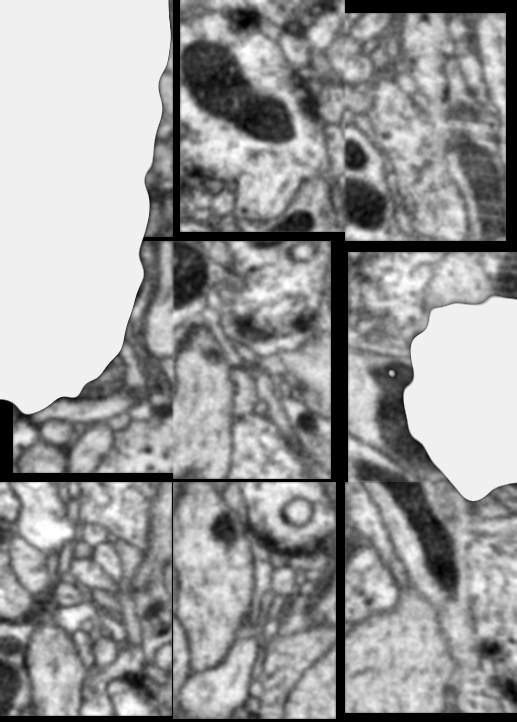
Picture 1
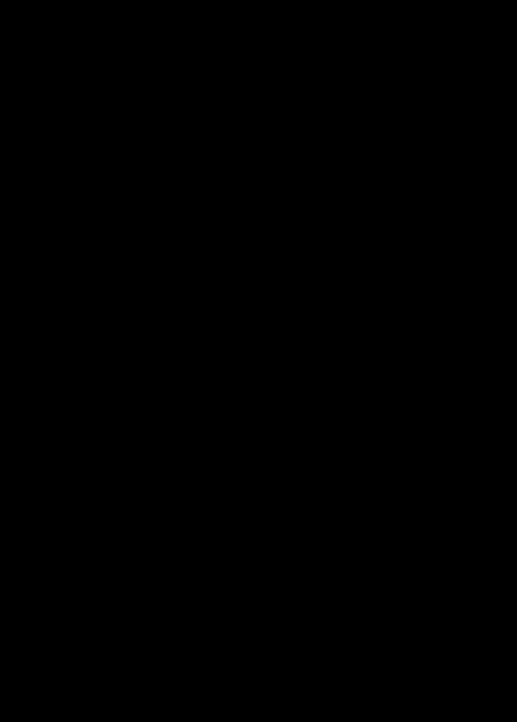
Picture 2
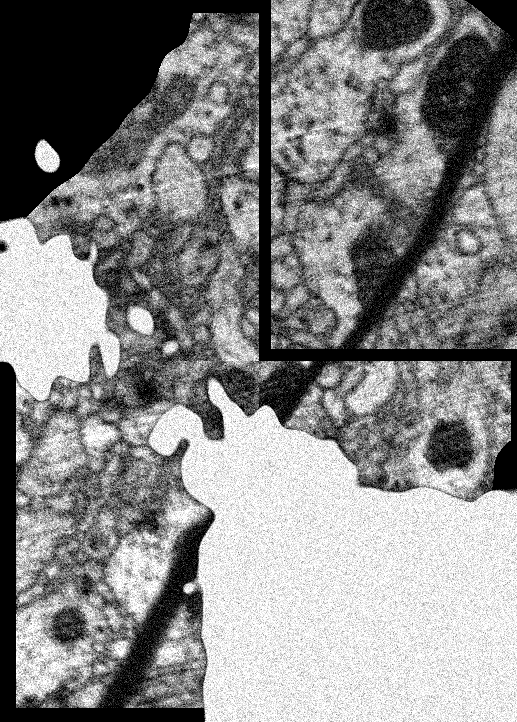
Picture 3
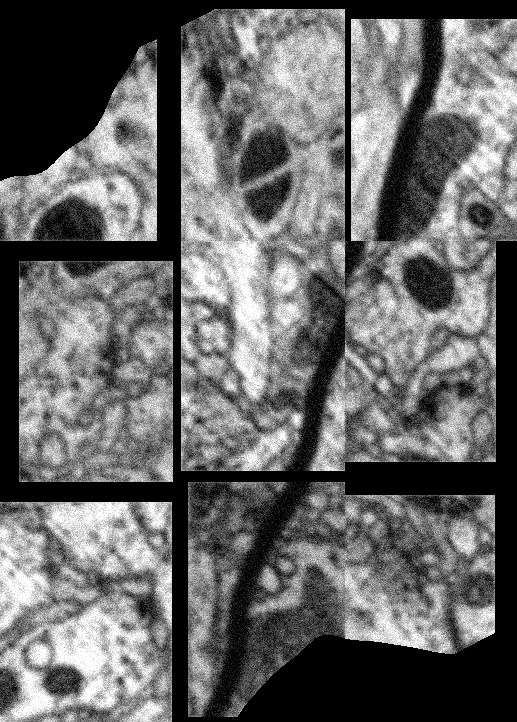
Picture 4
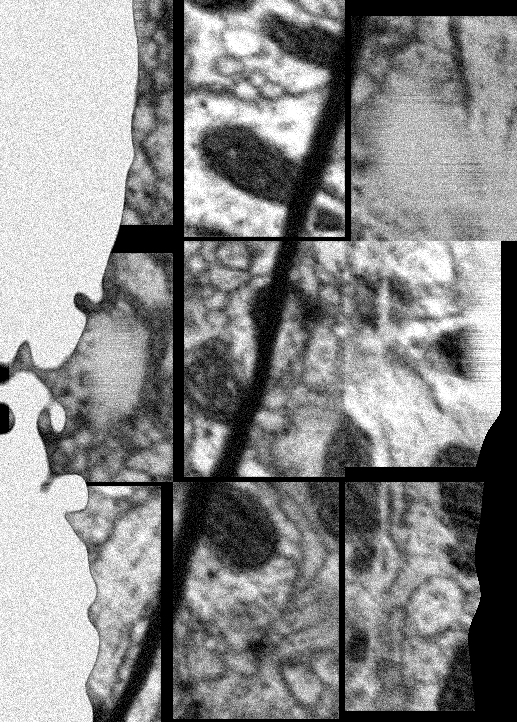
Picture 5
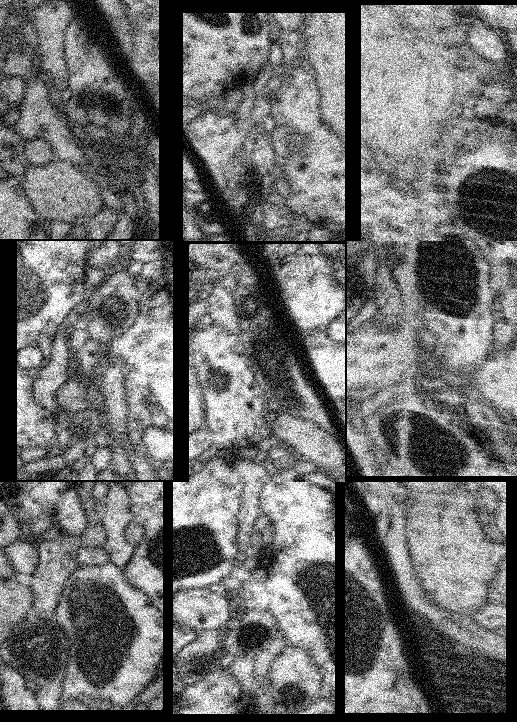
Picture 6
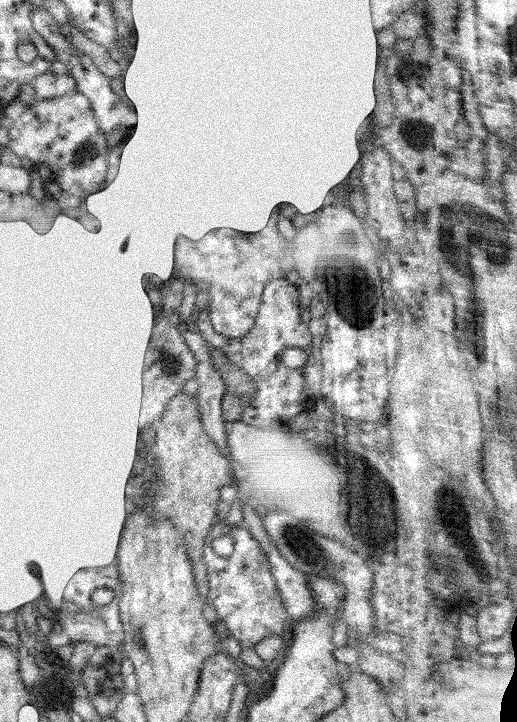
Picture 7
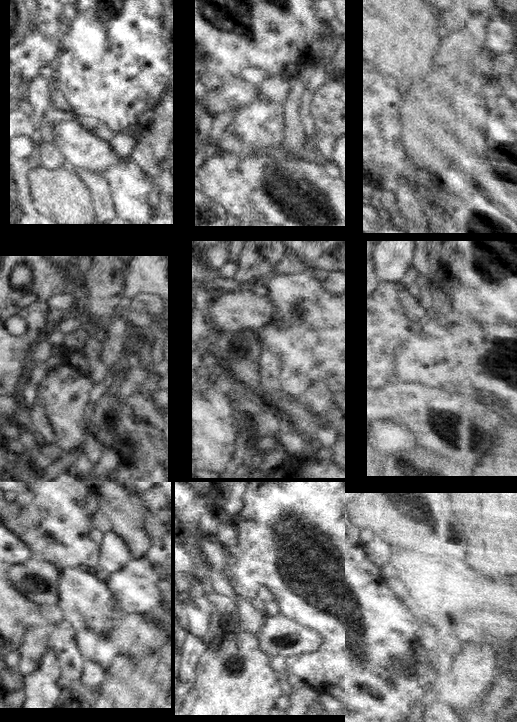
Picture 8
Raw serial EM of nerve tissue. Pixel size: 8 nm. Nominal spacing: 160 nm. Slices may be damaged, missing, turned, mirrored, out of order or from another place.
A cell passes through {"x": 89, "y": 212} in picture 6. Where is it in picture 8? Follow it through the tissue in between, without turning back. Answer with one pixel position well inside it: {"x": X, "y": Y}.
{"x": 59, "y": 194}

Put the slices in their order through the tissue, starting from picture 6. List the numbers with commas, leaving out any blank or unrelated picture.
6, 4, 8, 3, 5, 1, 7

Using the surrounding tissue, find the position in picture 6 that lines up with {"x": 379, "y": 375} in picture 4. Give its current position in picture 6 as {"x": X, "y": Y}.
{"x": 153, "y": 470}

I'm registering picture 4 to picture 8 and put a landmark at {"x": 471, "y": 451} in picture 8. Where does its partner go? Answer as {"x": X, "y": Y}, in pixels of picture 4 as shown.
{"x": 281, "y": 162}

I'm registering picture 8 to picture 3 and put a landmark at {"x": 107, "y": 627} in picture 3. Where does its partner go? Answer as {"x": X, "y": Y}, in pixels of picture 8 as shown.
{"x": 256, "y": 626}

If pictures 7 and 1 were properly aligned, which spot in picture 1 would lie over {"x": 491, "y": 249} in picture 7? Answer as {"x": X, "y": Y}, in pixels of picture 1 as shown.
{"x": 495, "y": 146}

